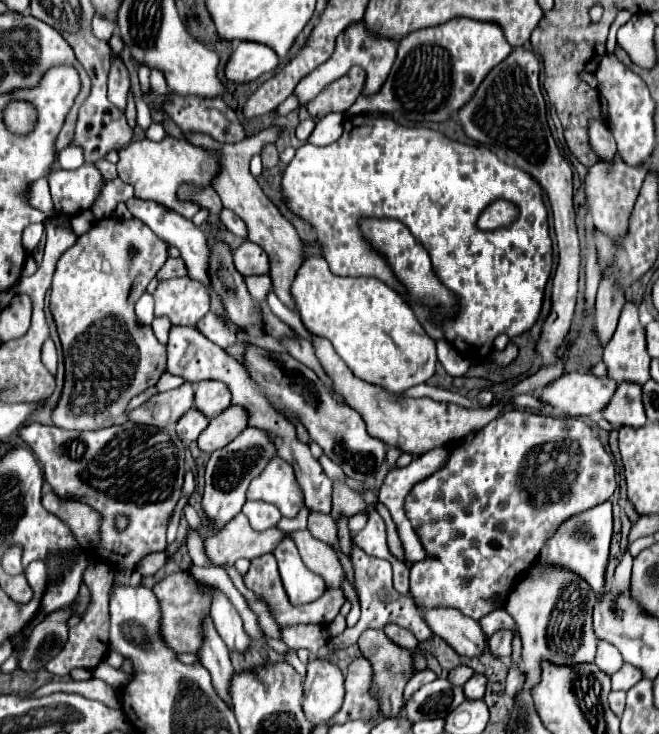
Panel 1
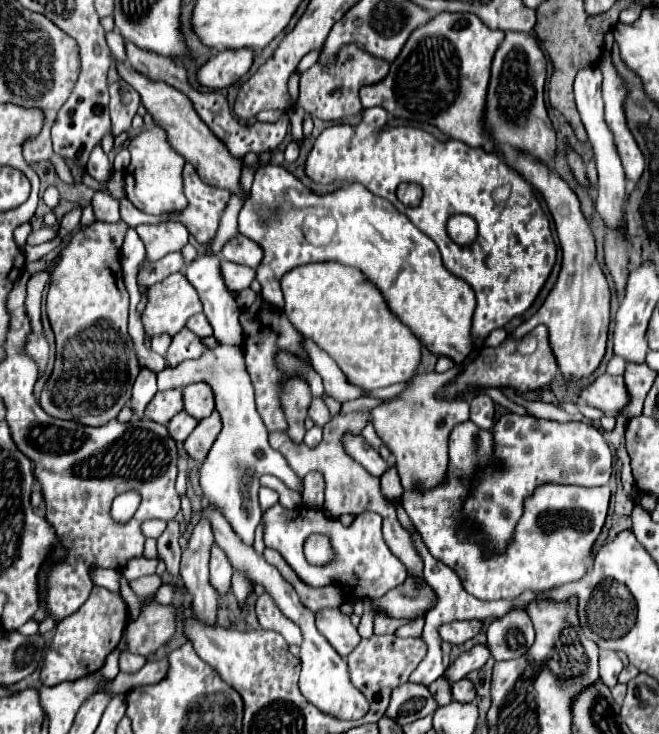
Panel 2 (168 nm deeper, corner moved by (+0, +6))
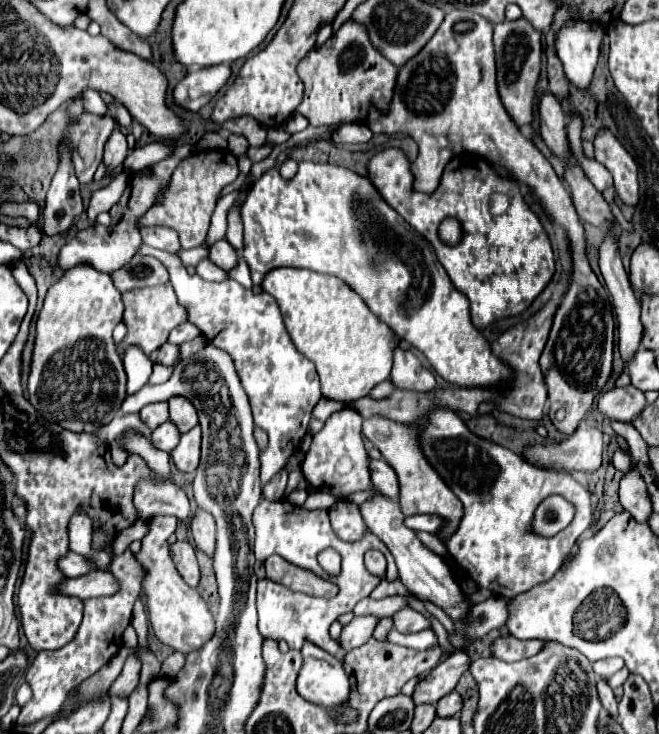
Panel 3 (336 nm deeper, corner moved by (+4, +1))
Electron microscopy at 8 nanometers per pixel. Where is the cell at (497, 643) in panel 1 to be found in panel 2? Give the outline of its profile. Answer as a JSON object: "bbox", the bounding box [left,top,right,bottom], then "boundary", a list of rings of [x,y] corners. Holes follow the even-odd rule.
{"bbox":[444,644,490,684],"boundary":[[[478,644],[478,646],[470,648],[470,650],[462,652],[462,654],[444,670],[444,678],[446,678],[450,684],[452,684],[452,682],[458,682],[458,680],[462,680],[468,672],[482,668],[488,658],[490,658],[488,646]]]}

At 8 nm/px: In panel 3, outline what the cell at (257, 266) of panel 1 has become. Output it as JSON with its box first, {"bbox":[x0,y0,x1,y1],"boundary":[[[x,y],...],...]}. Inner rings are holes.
{"bbox":[210,239,240,271],"boundary":[[[220,239],[220,241],[216,241],[216,243],[210,247],[210,261],[216,263],[218,267],[230,271],[230,269],[234,269],[234,267],[238,265],[240,255],[238,255],[238,251],[228,243],[228,239]]]}

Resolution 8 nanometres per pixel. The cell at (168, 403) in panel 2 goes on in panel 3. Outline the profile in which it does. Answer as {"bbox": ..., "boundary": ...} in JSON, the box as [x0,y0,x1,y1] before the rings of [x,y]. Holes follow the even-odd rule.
{"bbox":[140,403,170,429],"boundary":[[[150,403],[150,405],[140,409],[140,417],[150,429],[156,429],[158,425],[168,421],[168,417],[170,417],[168,415],[168,405],[166,403]]]}

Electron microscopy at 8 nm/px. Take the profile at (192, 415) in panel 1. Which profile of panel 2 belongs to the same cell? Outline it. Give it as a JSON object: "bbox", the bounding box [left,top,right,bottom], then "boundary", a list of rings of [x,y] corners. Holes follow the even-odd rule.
{"bbox":[168,412,198,442],"boundary":[[[178,412],[170,422],[168,422],[168,430],[170,430],[170,438],[174,438],[176,442],[184,442],[190,432],[194,430],[198,422],[194,418],[190,418],[186,412]]]}

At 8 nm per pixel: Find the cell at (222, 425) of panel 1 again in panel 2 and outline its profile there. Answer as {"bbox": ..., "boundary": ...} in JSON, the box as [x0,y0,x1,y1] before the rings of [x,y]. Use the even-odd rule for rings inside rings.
{"bbox":[184,412,222,462],"boundary":[[[212,412],[208,418],[200,420],[198,426],[192,430],[190,438],[184,442],[184,450],[188,452],[188,456],[202,462],[208,456],[208,450],[214,444],[220,428],[222,424],[220,424],[218,412]]]}

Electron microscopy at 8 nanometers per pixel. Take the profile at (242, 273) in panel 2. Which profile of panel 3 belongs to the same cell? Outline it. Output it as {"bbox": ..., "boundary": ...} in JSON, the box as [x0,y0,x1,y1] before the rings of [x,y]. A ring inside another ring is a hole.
{"bbox":[196,259,230,283],"boundary":[[[204,259],[202,263],[196,265],[196,273],[198,273],[204,281],[216,281],[216,283],[222,283],[222,281],[228,281],[228,279],[230,279],[228,271],[216,267],[216,265],[210,263],[208,259]]]}

